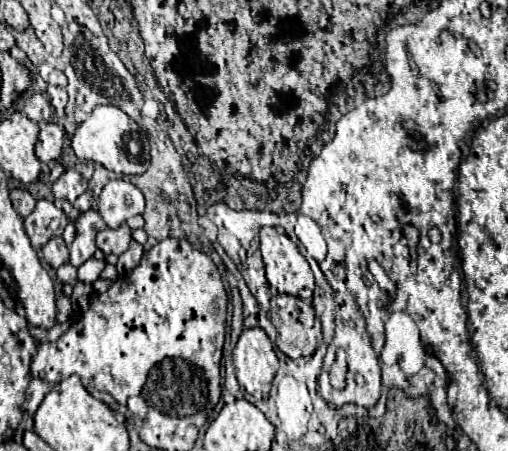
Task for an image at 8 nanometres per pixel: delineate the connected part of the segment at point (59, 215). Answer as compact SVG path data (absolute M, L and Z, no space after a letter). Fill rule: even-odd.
M40 199L36 203L36 209L24 219L24 225L26 235L34 239L34 245L42 245L44 239L50 239L52 235L62 235L64 227L68 225L68 217L54 203ZM54 221L58 227L52 227Z

